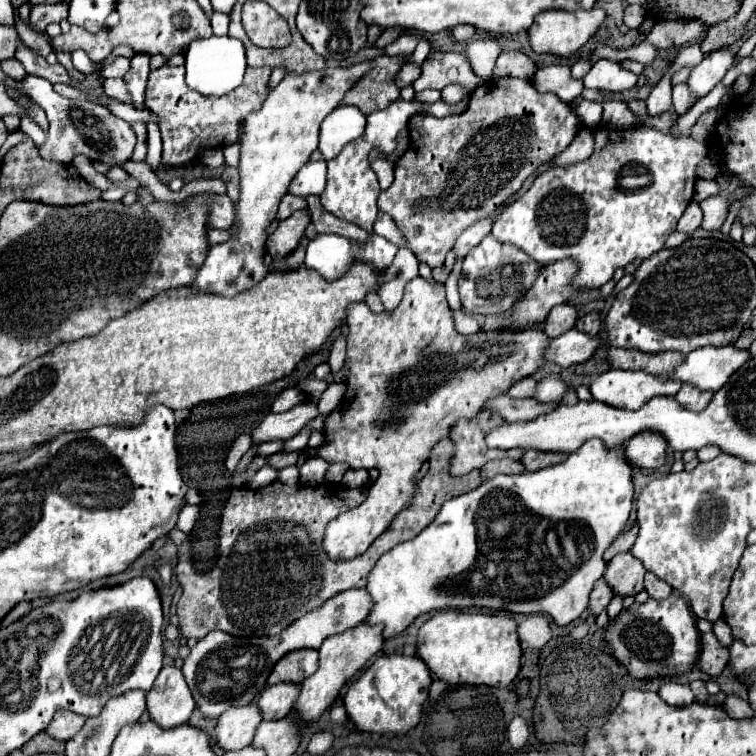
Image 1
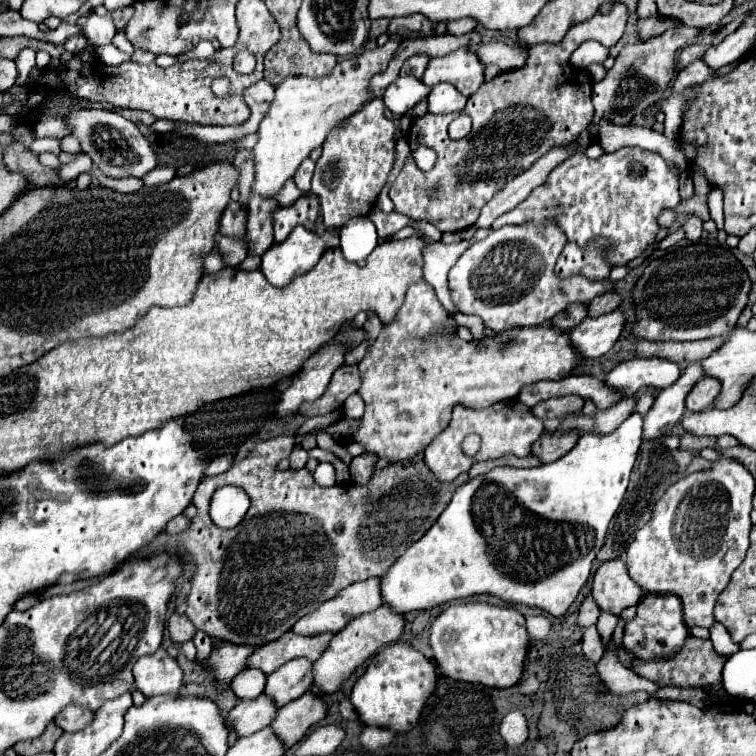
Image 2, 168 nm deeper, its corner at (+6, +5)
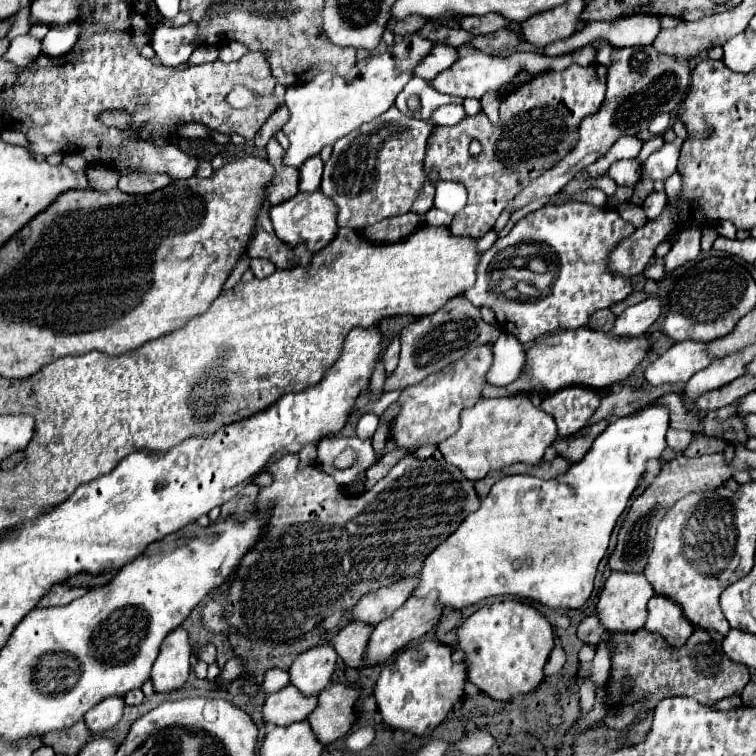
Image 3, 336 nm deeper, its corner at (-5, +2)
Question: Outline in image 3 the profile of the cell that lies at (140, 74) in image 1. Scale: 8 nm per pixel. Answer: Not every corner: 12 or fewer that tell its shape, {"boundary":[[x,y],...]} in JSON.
{"boundary":[[196,23],[158,27],[152,47],[164,65],[180,65],[200,47]]}

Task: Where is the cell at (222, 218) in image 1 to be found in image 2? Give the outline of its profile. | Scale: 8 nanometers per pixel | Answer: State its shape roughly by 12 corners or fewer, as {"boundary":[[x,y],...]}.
{"boundary":[[229,202],[221,214],[219,232],[241,238],[247,216],[237,202]]}

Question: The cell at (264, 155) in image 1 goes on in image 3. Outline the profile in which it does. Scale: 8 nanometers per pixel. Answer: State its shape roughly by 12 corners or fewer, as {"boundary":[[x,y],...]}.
{"boundary":[[408,35],[346,75],[286,89],[298,169],[388,111],[432,41]]}

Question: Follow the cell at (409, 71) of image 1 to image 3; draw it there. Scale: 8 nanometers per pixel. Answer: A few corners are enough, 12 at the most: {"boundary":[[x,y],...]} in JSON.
{"boundary":[[436,45],[414,75],[430,81],[456,59],[452,45]]}

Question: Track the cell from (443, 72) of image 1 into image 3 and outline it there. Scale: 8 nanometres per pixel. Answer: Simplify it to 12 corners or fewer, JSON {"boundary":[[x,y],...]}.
{"boundary":[[594,47],[570,55],[470,53],[430,81],[440,93],[482,99],[520,71],[592,65]]}

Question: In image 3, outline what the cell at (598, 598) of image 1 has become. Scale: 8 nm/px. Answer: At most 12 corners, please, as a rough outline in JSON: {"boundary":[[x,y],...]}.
{"boundary":[[596,615],[578,625],[578,639],[598,645],[604,627]]}

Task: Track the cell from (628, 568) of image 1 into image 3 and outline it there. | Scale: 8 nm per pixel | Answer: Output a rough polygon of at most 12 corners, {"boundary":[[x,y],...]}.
{"boundary":[[610,573],[596,615],[610,633],[636,633],[654,595],[644,575]]}

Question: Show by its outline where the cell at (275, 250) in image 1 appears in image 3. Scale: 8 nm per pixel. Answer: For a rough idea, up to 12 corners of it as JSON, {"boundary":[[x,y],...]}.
{"boundary":[[322,191],[274,205],[276,235],[316,253],[338,231]]}

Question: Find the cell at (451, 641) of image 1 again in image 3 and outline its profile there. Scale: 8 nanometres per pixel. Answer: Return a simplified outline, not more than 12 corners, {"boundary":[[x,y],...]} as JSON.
{"boundary":[[506,599],[458,629],[468,681],[496,701],[542,683],[548,619]]}

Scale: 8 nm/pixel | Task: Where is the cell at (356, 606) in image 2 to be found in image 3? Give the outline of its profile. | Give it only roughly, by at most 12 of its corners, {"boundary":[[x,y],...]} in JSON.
{"boundary":[[418,577],[364,595],[354,619],[380,623],[412,595]]}

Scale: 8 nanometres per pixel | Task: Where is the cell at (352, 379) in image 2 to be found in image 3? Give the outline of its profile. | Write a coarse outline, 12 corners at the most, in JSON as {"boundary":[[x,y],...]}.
{"boundary":[[462,295],[402,331],[396,391],[494,343]]}

